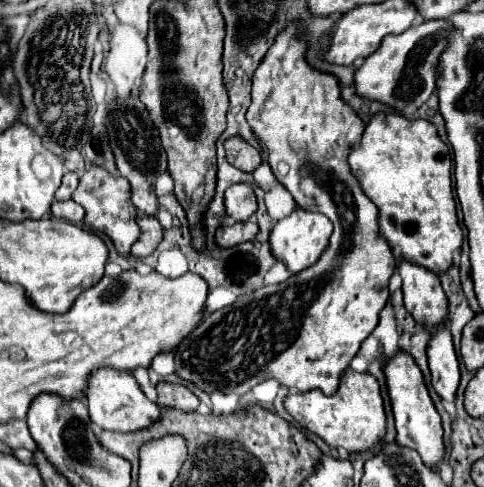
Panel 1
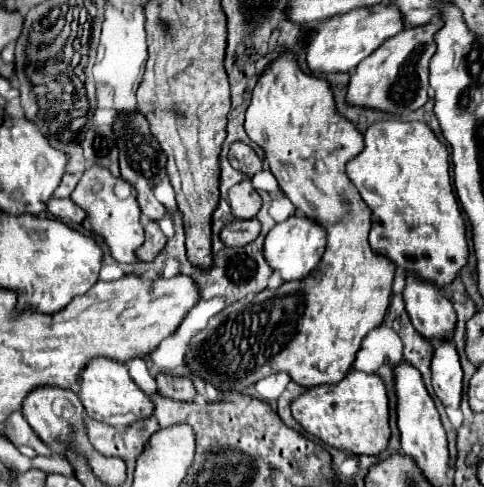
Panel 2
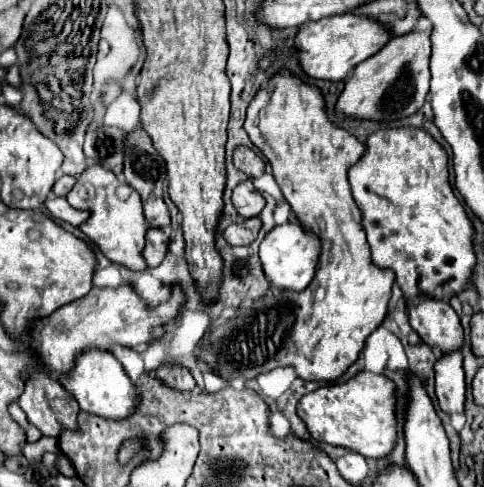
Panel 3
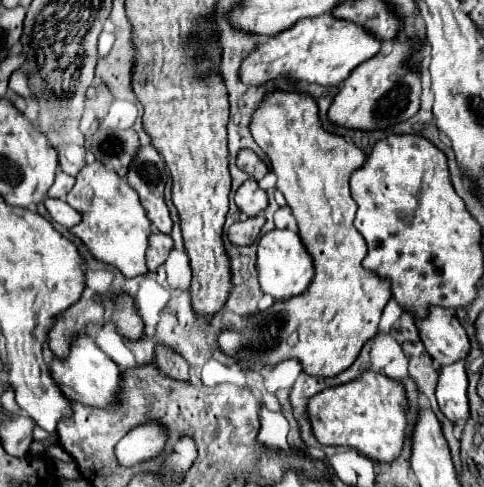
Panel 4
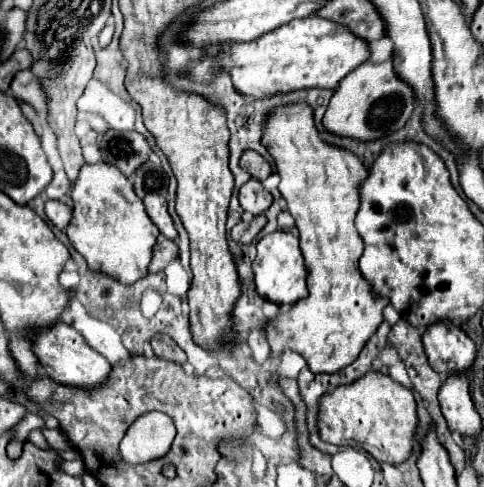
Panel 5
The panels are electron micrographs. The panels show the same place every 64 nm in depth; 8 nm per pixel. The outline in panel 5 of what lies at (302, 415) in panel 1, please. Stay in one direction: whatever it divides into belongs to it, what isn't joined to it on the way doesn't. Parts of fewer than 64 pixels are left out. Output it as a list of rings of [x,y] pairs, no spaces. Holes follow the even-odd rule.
[[[370,372],[360,380],[334,388],[324,394],[318,404],[318,434],[324,442],[336,446],[352,446],[368,452],[378,462],[400,464],[412,452],[416,430],[416,402],[408,388],[392,380],[388,374]]]

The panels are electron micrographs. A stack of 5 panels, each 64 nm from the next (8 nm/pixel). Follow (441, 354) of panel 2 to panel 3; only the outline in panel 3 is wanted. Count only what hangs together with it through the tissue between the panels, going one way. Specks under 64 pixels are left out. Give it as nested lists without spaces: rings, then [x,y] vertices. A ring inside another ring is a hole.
[[[418,296],[408,302],[410,326],[440,356],[458,350],[462,344],[462,326],[454,308],[444,300]],[[452,352],[452,356],[440,356],[434,364],[436,372],[436,398],[446,414],[464,412],[466,382],[462,370],[462,354]]]

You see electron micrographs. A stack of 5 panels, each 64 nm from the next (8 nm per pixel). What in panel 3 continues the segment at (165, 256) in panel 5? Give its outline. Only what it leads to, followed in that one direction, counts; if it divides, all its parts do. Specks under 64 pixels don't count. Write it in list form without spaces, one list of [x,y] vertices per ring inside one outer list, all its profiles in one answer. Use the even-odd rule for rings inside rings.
[[[150,228],[146,232],[146,246],[144,246],[144,260],[148,266],[158,266],[168,250],[168,236],[160,228]]]

